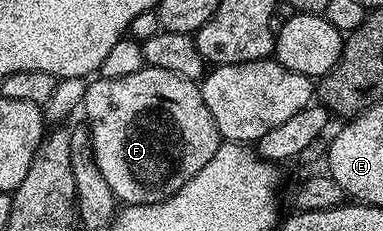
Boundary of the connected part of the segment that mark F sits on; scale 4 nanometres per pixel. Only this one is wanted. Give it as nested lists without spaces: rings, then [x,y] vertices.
[[[144,66],[137,74],[125,78],[92,79],[83,95],[81,112],[82,108],[87,115],[85,125],[91,133],[92,154],[97,167],[116,201],[124,205],[168,200],[201,170],[201,166],[205,166],[205,162],[209,162],[209,158],[213,158],[213,154],[217,154],[221,143],[213,114],[209,114],[209,106],[205,106],[202,87],[196,81],[169,74],[169,70]]]

